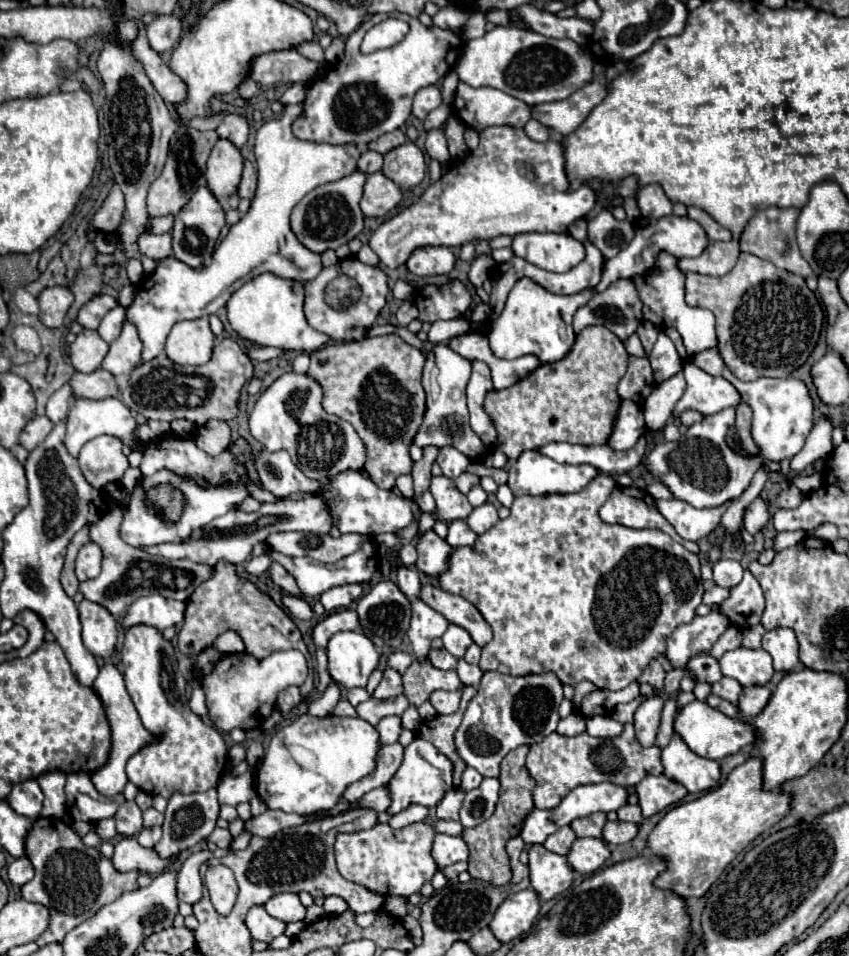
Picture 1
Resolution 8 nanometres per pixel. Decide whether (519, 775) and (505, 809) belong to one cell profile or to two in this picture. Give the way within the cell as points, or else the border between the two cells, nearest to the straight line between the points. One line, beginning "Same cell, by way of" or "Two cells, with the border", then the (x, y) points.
Same cell, by way of (513, 793)

